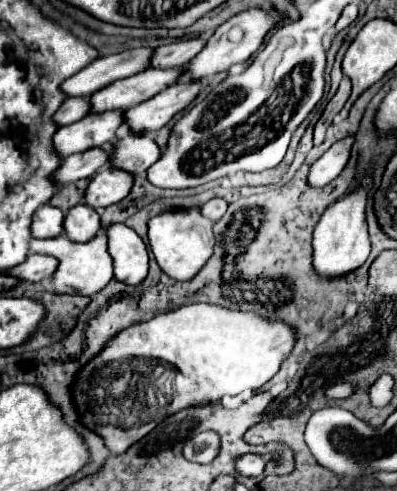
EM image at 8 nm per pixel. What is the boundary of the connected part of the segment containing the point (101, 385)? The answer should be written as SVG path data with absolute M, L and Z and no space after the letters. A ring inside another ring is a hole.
M210 303L186 305L118 333L118 337L78 373L74 401L84 425L100 433L112 453L124 453L132 443L140 441L158 423L180 409L204 401L220 401L222 395L238 395L246 389L258 391L280 371L294 341L296 331L292 331L288 323L280 323L280 319L260 319L260 315L252 315L252 311L228 311L226 307Z

